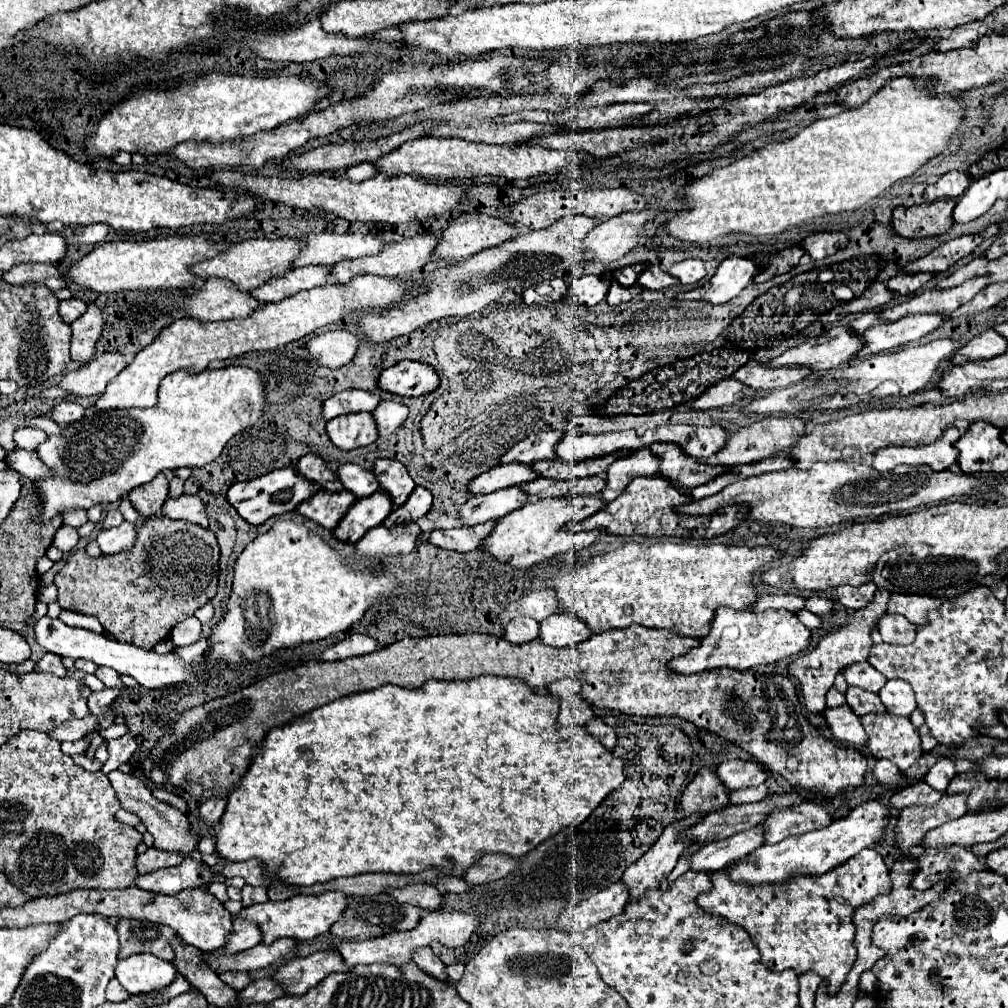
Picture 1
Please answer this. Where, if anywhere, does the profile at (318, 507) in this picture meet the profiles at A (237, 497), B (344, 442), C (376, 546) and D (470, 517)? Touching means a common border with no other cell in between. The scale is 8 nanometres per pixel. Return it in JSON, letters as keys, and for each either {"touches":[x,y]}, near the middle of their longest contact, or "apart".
{"A":{"touches":[307,499]},"B":"apart","C":"apart","D":"apart"}

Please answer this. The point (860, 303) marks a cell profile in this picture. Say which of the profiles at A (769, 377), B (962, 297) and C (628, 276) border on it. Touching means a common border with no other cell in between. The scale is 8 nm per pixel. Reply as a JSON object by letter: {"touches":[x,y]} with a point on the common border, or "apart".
{"A":"apart","B":{"touches":[888,306]},"C":"apart"}

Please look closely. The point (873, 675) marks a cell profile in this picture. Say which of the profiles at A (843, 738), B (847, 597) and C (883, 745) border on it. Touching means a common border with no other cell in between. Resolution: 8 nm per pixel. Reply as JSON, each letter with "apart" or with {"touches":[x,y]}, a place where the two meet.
{"A":"apart","B":"apart","C":"apart"}

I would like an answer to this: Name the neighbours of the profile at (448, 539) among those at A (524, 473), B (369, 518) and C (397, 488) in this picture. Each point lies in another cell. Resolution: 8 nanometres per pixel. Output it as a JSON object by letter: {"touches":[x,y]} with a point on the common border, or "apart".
{"A":"apart","B":"apart","C":"apart"}

